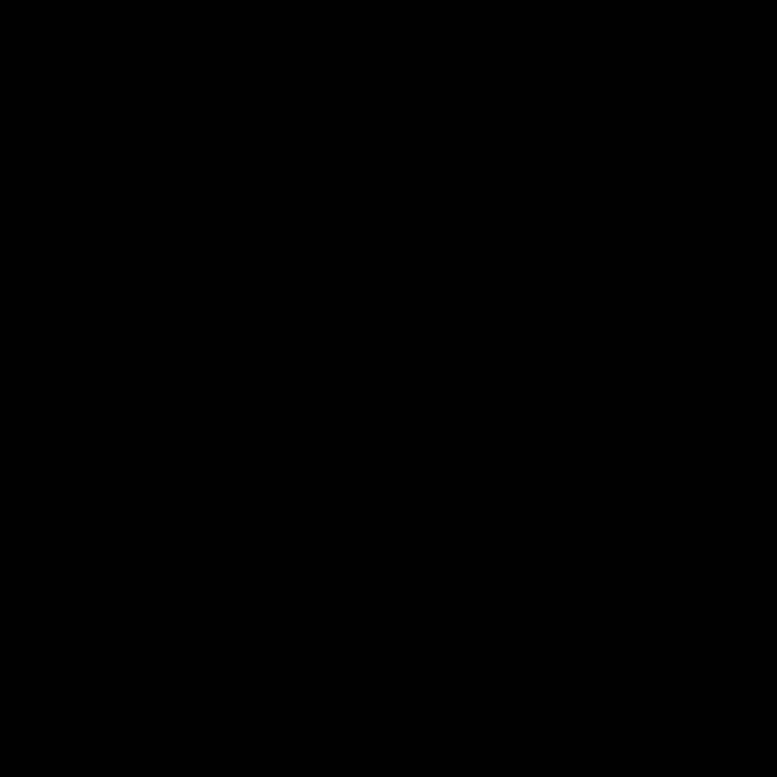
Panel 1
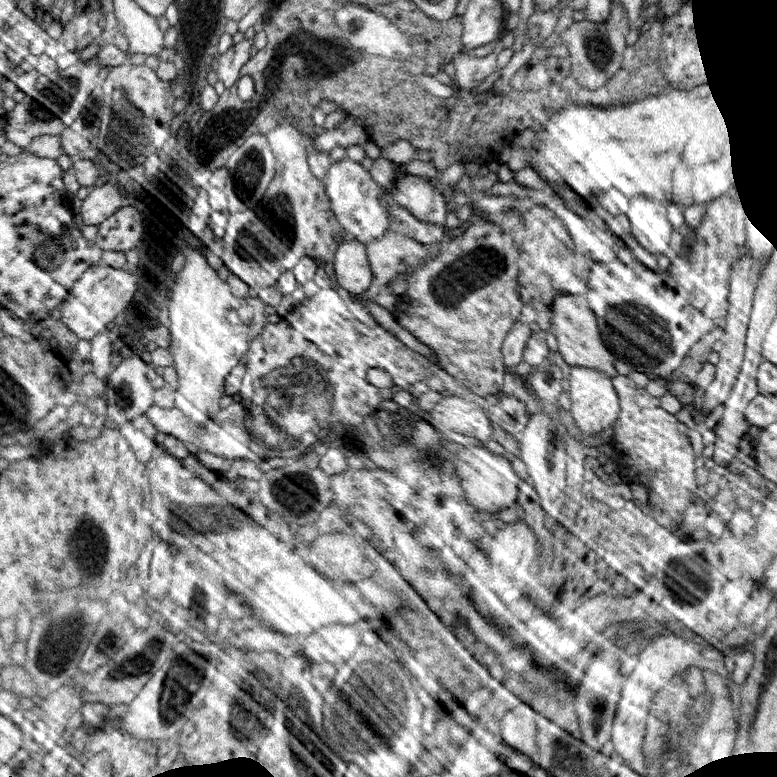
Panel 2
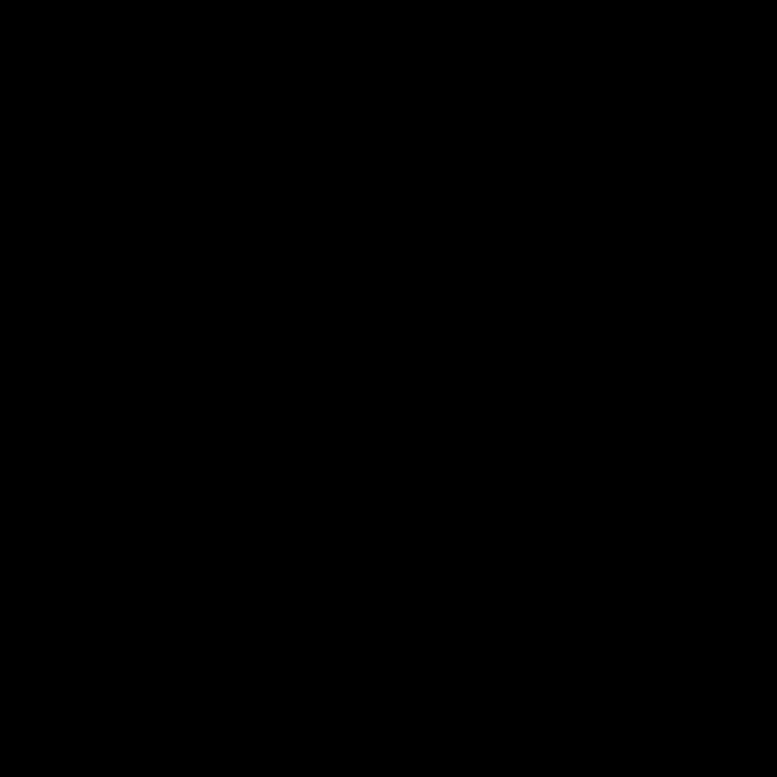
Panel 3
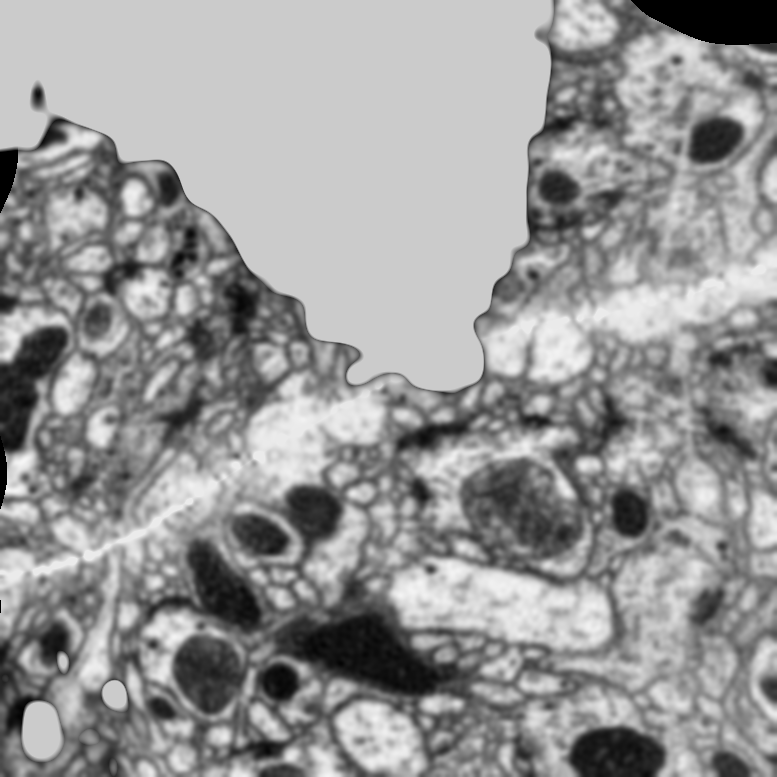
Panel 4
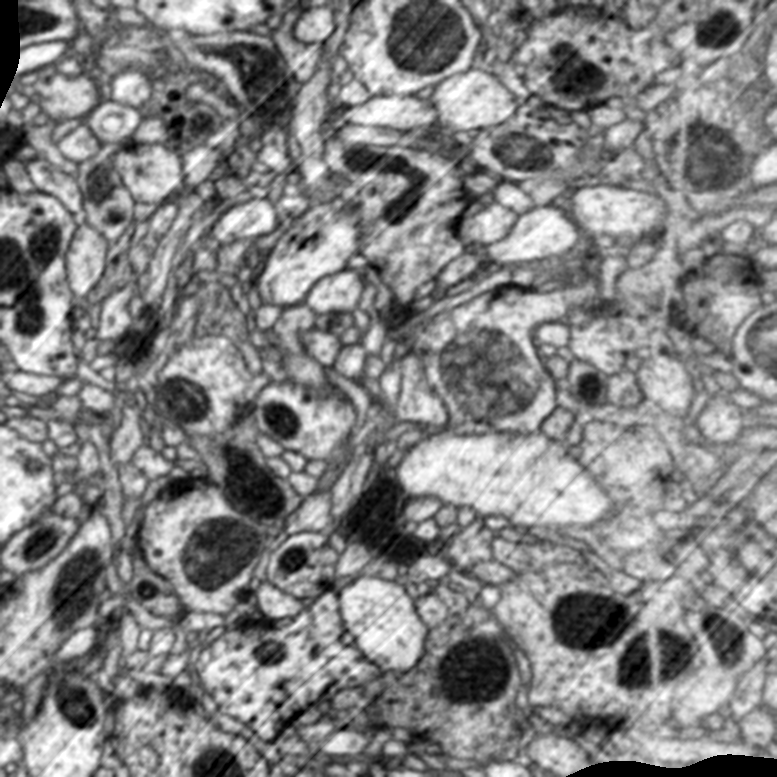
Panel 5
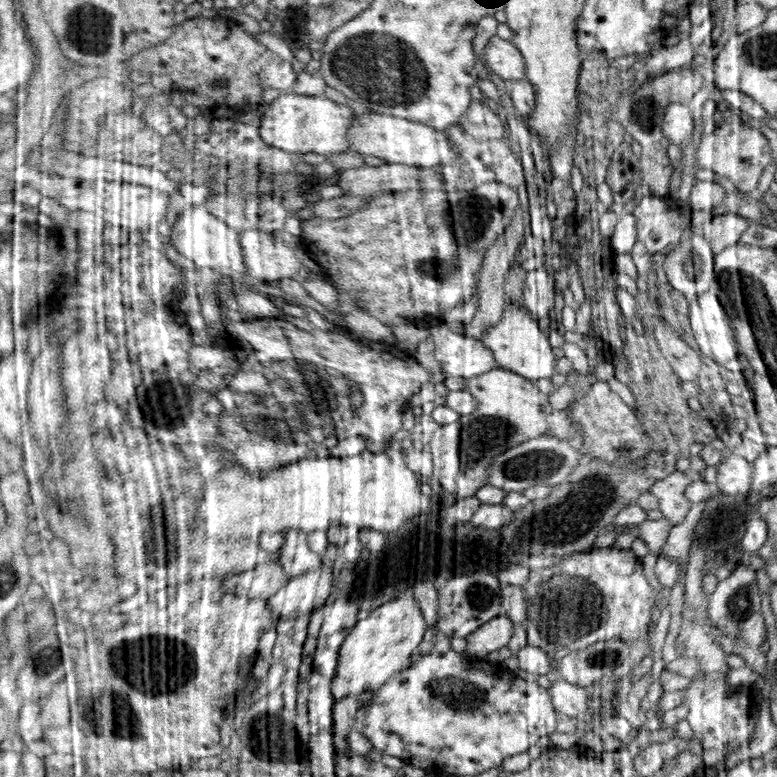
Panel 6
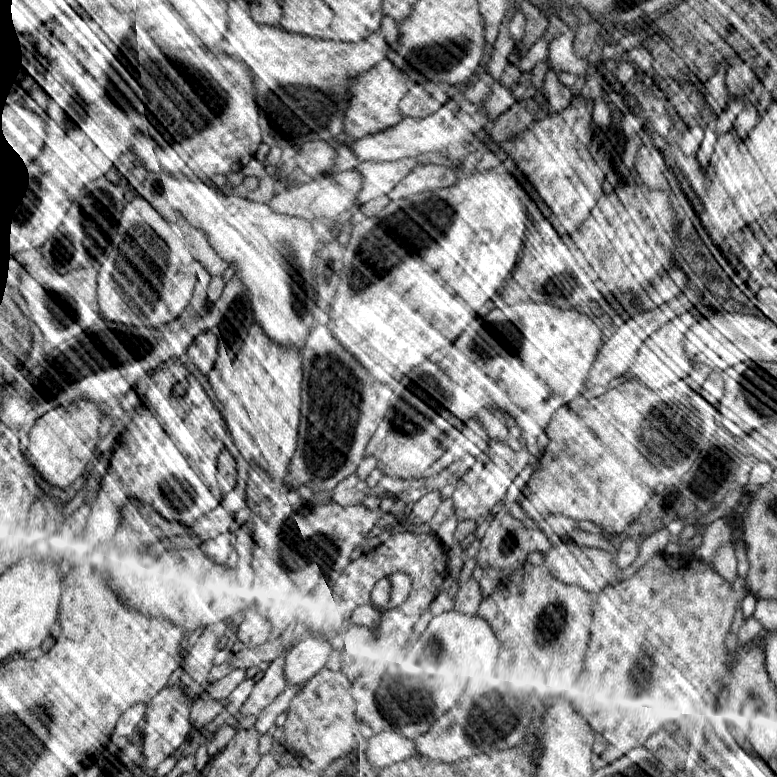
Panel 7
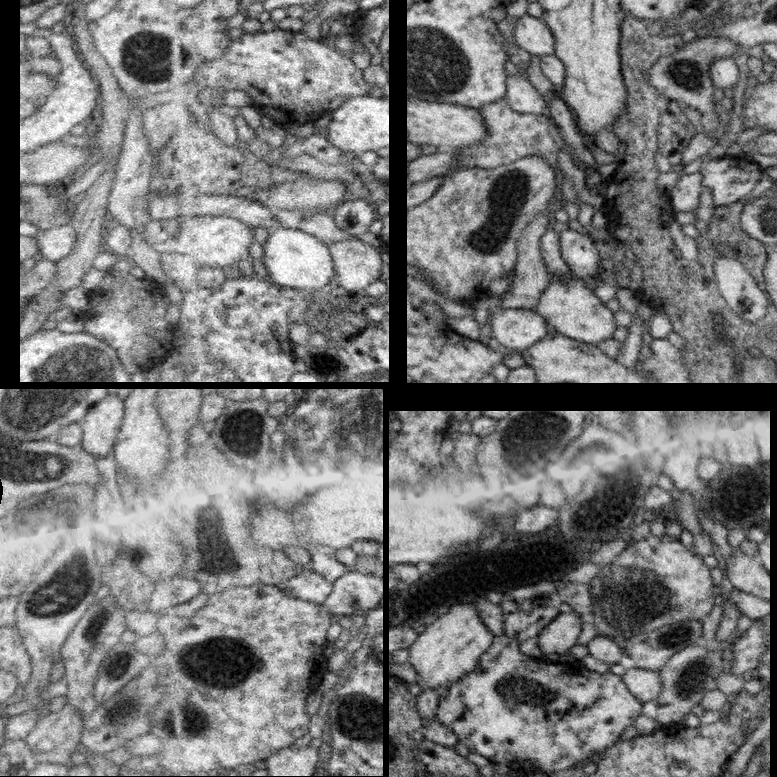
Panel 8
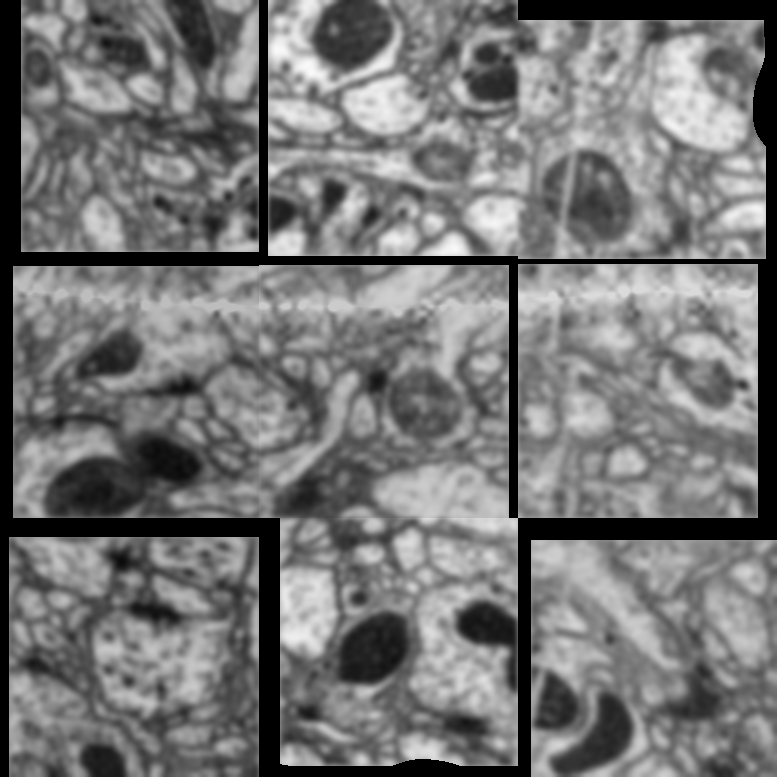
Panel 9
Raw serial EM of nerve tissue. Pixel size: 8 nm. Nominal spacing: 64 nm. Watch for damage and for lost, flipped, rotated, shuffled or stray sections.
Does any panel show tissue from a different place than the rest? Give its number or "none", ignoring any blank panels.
7

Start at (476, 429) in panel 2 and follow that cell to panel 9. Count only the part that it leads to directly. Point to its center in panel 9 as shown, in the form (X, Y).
(397, 244)

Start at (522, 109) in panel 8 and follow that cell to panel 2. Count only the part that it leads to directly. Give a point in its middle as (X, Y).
(598, 247)

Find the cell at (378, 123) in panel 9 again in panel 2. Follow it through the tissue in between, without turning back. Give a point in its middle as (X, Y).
(594, 402)

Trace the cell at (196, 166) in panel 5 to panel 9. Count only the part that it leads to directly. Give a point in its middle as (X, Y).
(149, 88)

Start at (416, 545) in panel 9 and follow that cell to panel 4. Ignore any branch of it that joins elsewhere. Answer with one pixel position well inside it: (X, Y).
(505, 668)

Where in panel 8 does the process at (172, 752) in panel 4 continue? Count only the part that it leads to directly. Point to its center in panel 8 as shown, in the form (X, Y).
(644, 685)

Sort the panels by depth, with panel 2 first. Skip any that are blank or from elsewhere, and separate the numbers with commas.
2, 8, 6, 4, 5, 9

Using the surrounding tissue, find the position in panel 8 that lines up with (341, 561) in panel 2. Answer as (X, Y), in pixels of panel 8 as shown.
(177, 400)

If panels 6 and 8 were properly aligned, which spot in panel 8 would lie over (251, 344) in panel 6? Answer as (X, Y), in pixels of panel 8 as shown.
(341, 361)

